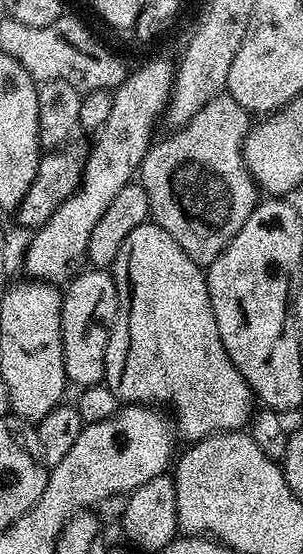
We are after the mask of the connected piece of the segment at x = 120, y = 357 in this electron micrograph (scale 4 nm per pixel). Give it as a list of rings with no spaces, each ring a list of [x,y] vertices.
[[[146,221],[139,229],[131,229],[127,241],[123,241],[111,274],[117,290],[117,320],[107,341],[105,386],[125,405],[164,405],[175,420],[180,438],[182,435],[189,439],[185,441],[205,439],[221,431],[242,430],[255,414],[255,396],[243,373],[235,369],[219,337],[203,268],[179,249],[179,241],[175,241],[167,229]]]

